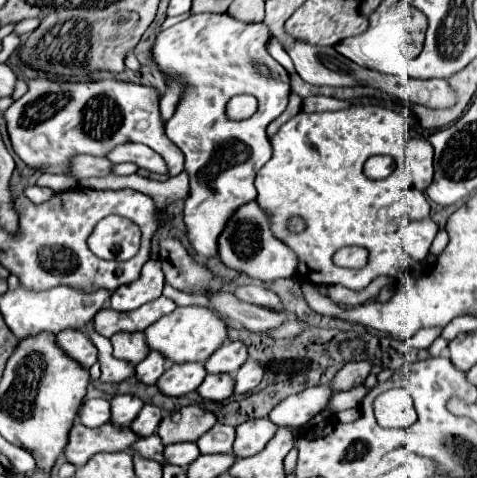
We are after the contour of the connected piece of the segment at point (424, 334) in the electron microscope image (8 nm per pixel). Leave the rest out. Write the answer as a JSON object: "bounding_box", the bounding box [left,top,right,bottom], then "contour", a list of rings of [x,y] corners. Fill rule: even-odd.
{"bounding_box":[407,327,441,349],"contour":[[[433,327],[433,329],[419,329],[407,343],[413,347],[413,349],[427,349],[439,335],[441,335],[441,327]]]}

